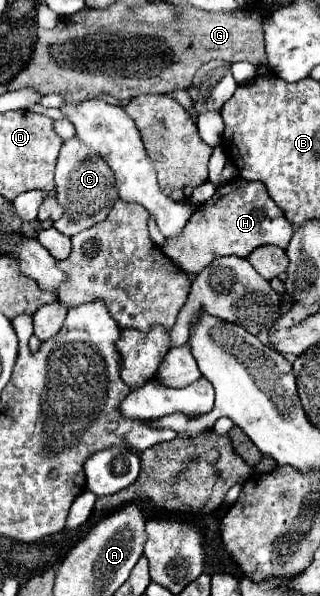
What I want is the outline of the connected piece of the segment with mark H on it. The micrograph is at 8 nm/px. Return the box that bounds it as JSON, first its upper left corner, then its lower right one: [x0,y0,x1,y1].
[161,177,293,273]

